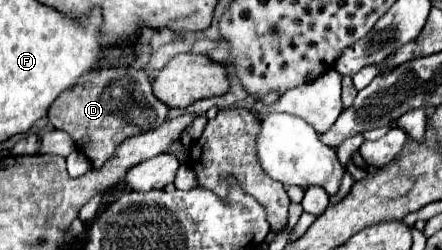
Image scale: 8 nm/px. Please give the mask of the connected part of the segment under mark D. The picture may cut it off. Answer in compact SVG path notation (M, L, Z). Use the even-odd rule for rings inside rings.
M138 67L92 71L80 77L72 89L64 91L48 111L50 123L74 139L76 147L86 153L94 169L100 169L126 137L140 135L162 125L166 115L168 105L158 101L152 93L152 77ZM116 109L130 109L130 119Z

